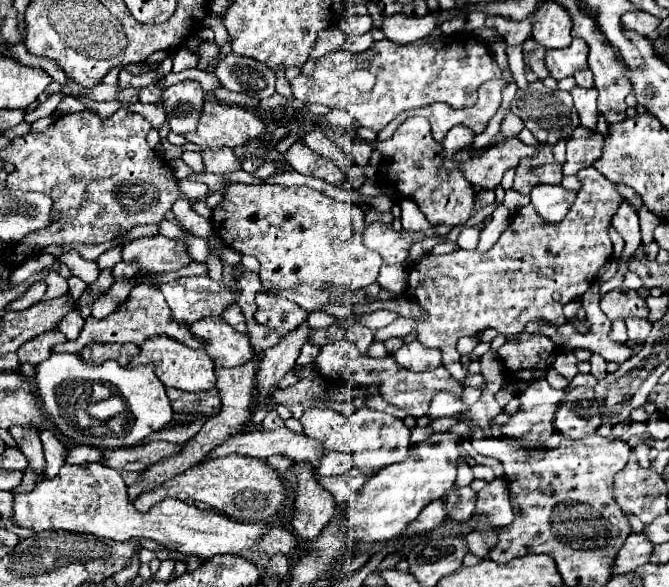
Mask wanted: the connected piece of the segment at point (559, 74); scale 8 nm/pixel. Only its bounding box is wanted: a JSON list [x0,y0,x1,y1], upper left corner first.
[546,38,588,80]

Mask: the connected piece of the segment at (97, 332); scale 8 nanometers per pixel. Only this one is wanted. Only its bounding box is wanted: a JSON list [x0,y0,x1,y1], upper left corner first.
[52,284,196,352]

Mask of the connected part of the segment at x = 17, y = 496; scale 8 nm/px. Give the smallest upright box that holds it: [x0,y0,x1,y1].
[12,464,300,558]

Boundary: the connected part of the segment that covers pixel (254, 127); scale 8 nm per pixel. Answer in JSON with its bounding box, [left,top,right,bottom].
[182,102,264,148]

